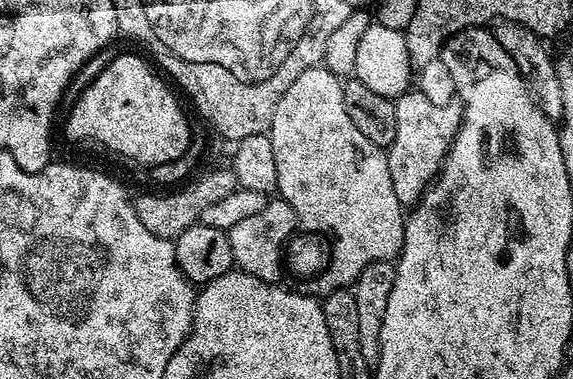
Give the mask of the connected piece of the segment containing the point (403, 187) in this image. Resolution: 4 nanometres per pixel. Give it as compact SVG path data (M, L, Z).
M408 90L395 100L395 113L397 138L393 138L391 147L386 149L389 174L393 178L393 190L399 203L414 206L419 203L431 181L439 175L443 159L447 157L455 135L459 133L463 105L454 98L447 106L437 106L418 90Z

